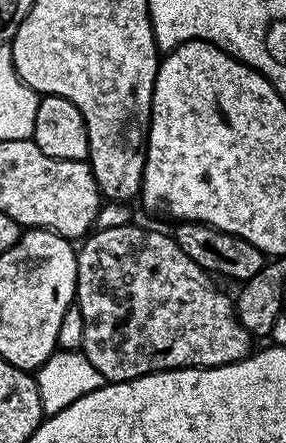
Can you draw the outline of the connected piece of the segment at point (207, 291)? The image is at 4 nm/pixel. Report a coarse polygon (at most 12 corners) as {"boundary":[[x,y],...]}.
{"boundary":[[141,225],[77,249],[106,382],[250,356],[234,298]]}

